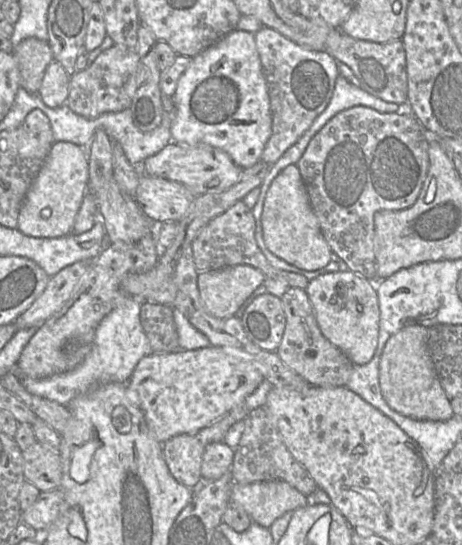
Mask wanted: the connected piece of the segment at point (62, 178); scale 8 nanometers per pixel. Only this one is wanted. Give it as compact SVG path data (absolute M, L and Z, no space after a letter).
M54 142L23 200L17 229L34 238L63 237L72 233L76 215L87 191L87 182L88 161L83 149L71 142Z

